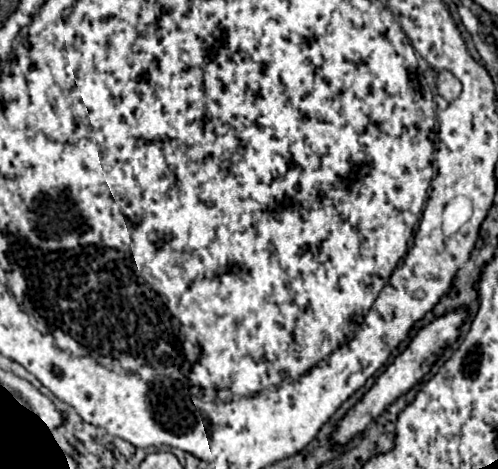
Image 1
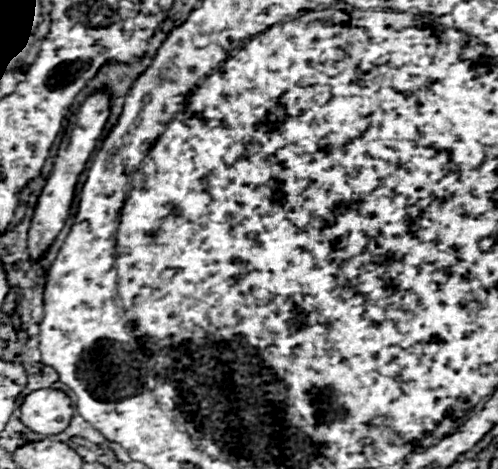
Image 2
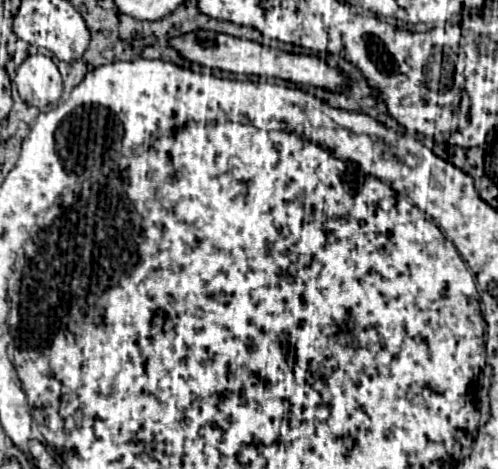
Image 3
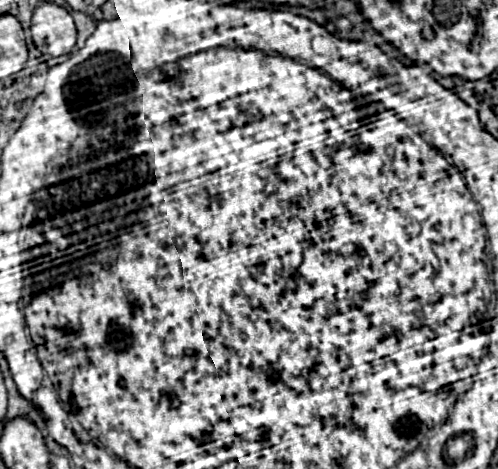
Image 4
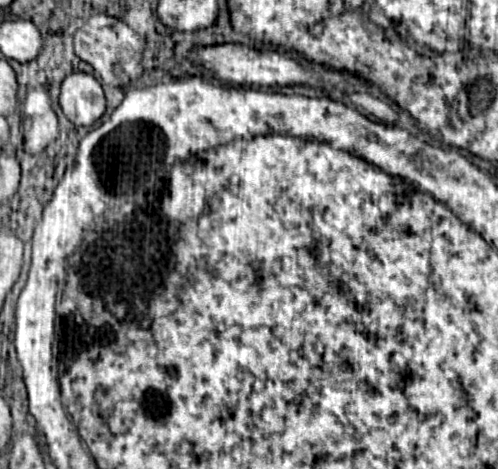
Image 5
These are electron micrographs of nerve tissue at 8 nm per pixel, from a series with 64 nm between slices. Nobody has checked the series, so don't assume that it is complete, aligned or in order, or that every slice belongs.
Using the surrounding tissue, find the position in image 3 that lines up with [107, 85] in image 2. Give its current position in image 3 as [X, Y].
[371, 89]

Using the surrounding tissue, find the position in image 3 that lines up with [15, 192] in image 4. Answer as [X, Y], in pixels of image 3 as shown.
[2, 246]

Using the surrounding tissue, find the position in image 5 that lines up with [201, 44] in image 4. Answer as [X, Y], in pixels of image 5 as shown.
[238, 131]

